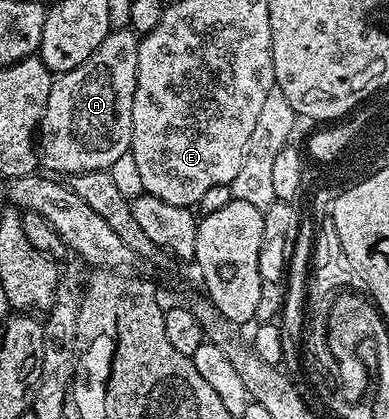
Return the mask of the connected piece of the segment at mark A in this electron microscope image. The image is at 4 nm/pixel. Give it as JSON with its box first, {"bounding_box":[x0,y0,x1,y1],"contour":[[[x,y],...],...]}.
{"bounding_box":[40,28,139,176],"contour":[[[129,28],[111,29],[104,44],[100,44],[98,51],[84,60],[80,68],[72,68],[72,72],[59,74],[51,81],[40,127],[40,166],[43,171],[73,176],[80,172],[109,170],[119,156],[128,153],[132,140],[132,96],[136,96],[138,40],[139,35]]]}

